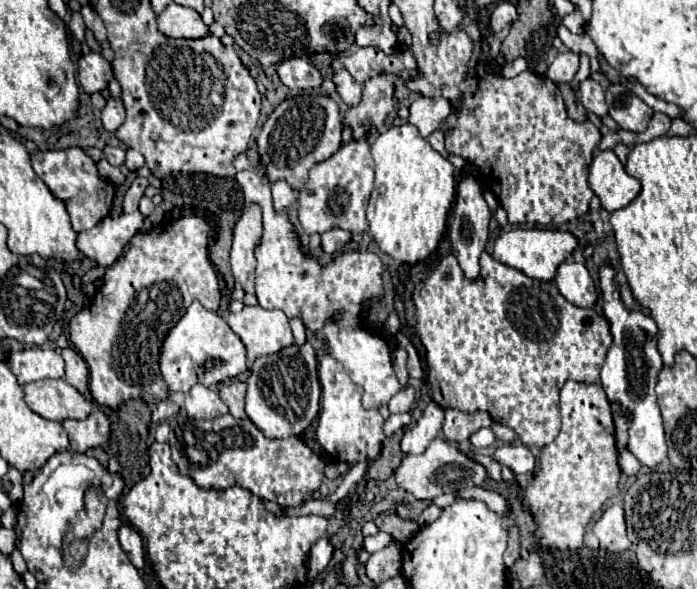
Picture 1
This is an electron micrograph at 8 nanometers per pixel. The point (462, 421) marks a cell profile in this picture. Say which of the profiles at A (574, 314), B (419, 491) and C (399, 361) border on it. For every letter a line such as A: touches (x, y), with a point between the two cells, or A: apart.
A: touches (472, 412)
B: touches (448, 440)
C: apart

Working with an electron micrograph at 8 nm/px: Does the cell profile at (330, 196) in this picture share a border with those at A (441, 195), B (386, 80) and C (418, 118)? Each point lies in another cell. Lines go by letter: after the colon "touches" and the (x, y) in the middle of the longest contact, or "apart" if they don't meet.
A: touches (373, 185)
B: touches (360, 139)
C: apart

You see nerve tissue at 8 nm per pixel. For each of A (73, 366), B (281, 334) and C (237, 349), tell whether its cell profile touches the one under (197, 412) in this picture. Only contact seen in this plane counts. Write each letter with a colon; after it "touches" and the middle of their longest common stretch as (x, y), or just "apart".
A: apart
B: apart
C: touches (202, 384)

